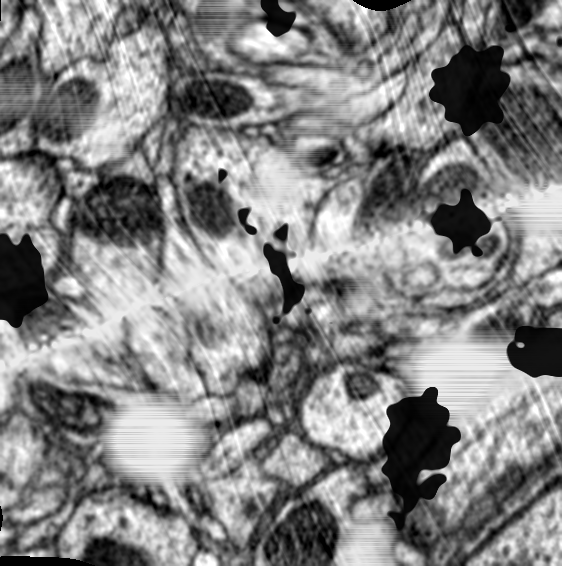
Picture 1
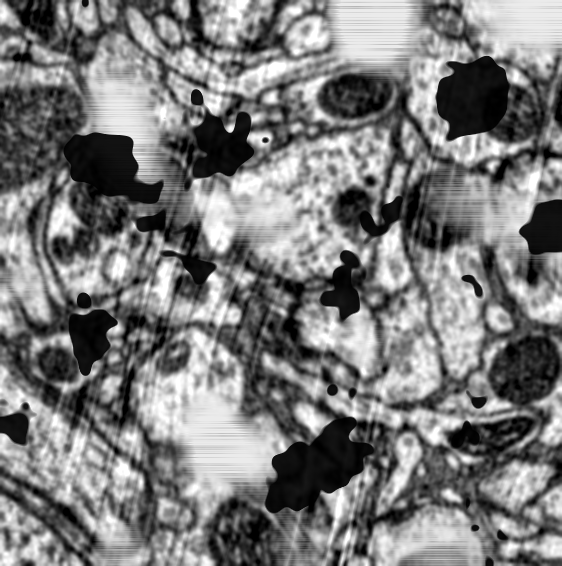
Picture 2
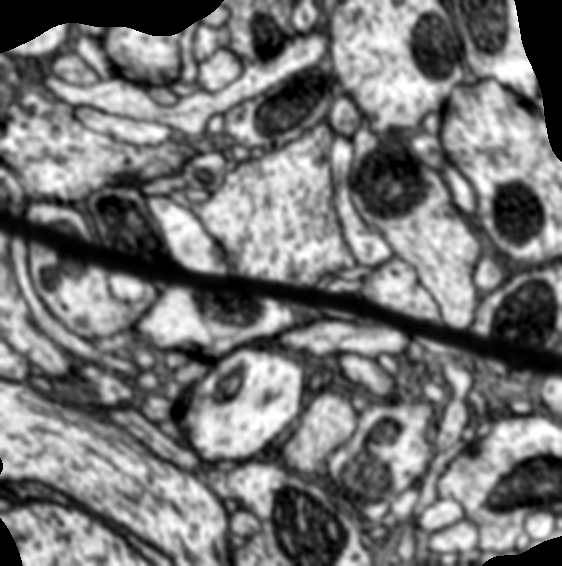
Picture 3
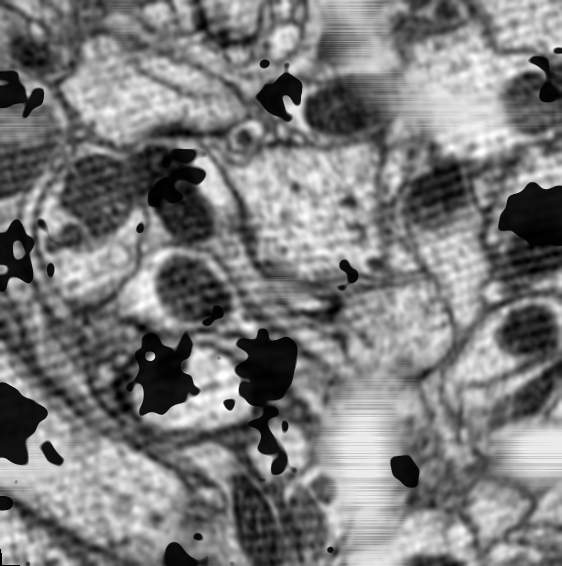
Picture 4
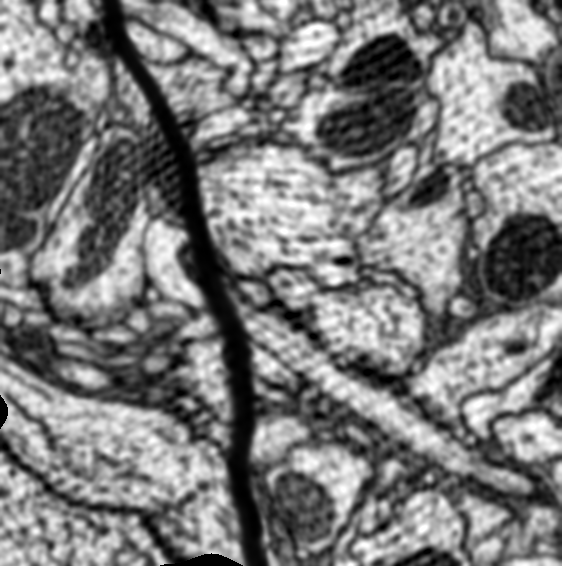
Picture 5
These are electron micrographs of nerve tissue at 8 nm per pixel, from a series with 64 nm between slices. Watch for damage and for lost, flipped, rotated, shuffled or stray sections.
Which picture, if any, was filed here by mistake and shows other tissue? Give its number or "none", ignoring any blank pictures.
none

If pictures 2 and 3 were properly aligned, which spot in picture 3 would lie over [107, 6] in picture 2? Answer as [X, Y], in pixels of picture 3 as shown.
[10, 81]

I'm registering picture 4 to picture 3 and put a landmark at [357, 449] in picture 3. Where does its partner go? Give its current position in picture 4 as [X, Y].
[304, 491]

